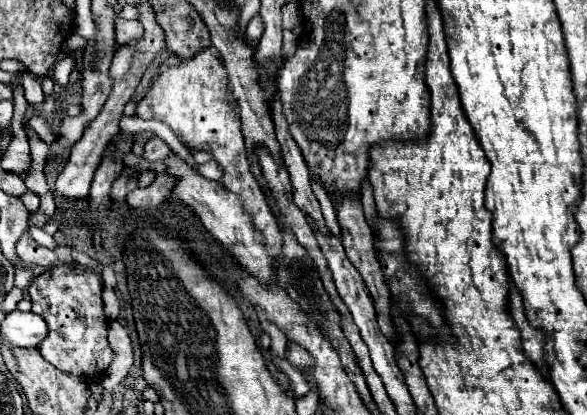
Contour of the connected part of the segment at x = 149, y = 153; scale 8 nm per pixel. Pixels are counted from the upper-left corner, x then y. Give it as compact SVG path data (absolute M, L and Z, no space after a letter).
M159 137L151 138L147 144L145 144L144 149L144 158L145 159L164 159L164 152L167 152L169 155L171 153L170 147Z

